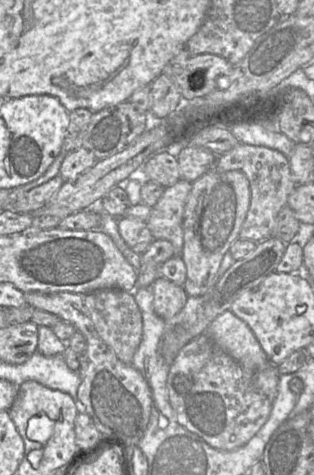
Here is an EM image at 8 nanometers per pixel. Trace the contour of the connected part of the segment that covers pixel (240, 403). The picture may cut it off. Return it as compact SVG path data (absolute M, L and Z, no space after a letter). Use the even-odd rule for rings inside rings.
M203 333L179 351L170 366L167 390L170 405L180 425L201 437L209 446L231 451L245 445L266 423L277 395L279 378L277 366L270 363L262 370L248 370Z

